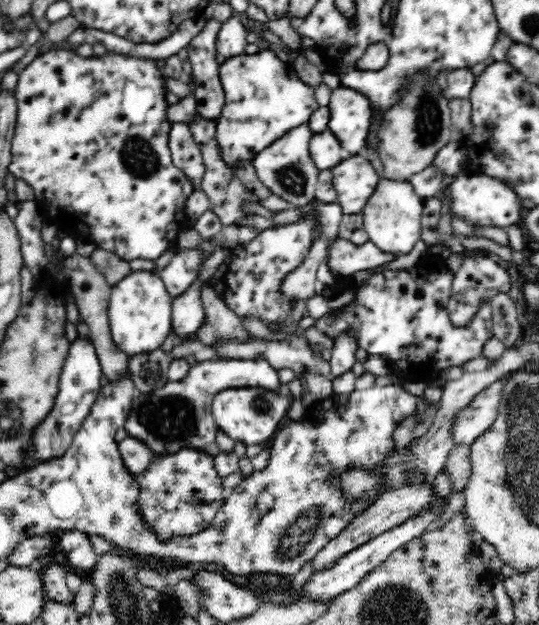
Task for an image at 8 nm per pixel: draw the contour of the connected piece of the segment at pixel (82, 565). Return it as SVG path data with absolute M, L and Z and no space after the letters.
M64 530L58 533L58 541L68 565L76 571L88 571L97 564L98 556L94 553L89 536L78 530Z

